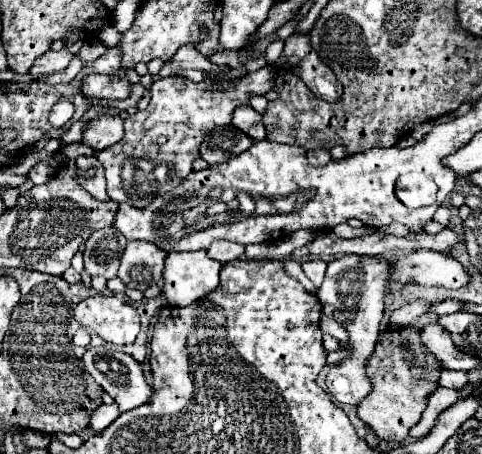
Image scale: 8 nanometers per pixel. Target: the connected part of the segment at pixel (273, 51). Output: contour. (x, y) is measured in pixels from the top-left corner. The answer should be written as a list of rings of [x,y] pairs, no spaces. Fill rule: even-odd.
[[[276,40],[272,42],[266,49],[265,58],[267,60],[268,65],[273,66],[277,59],[280,57],[284,48],[284,41]]]

